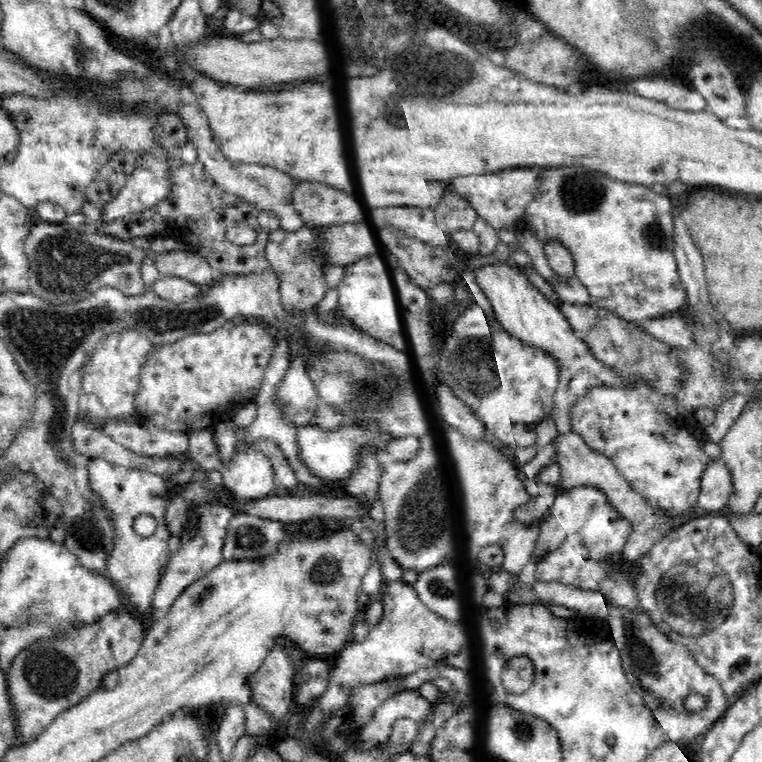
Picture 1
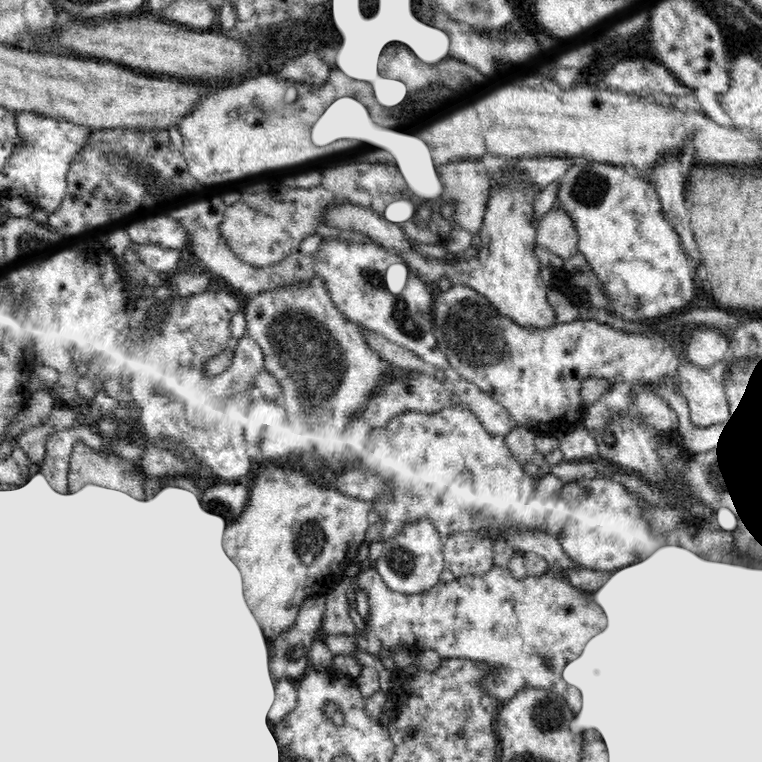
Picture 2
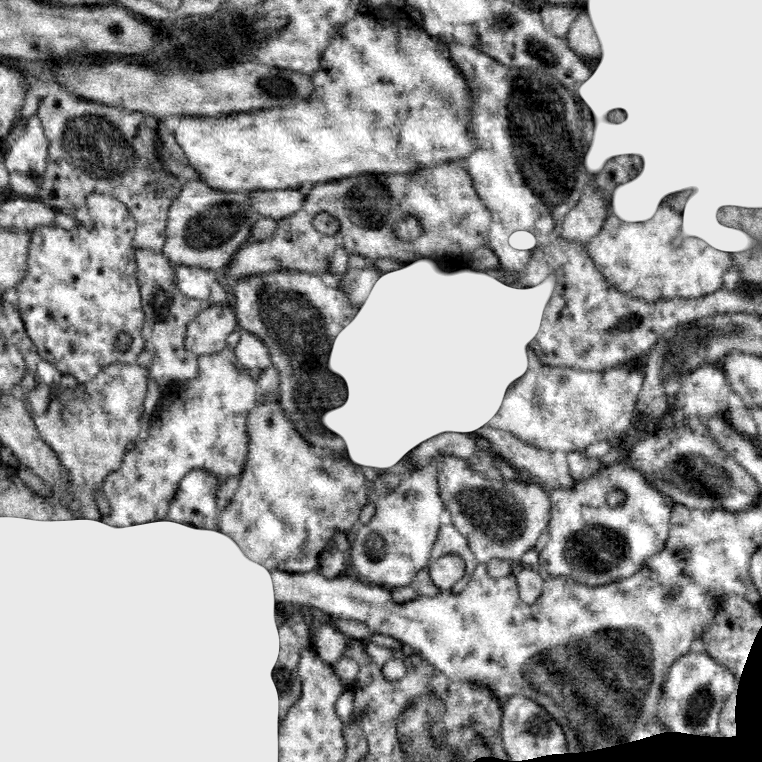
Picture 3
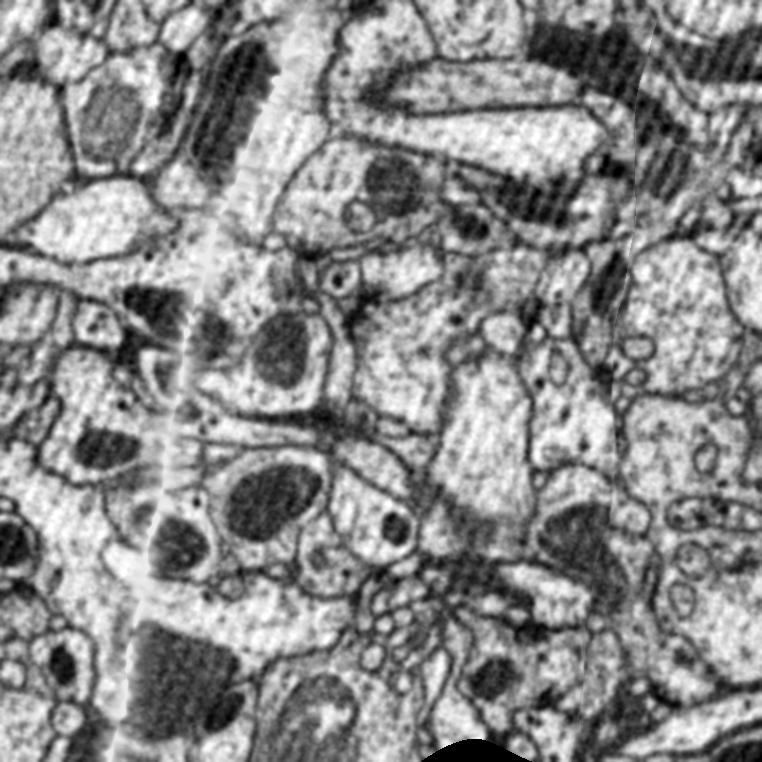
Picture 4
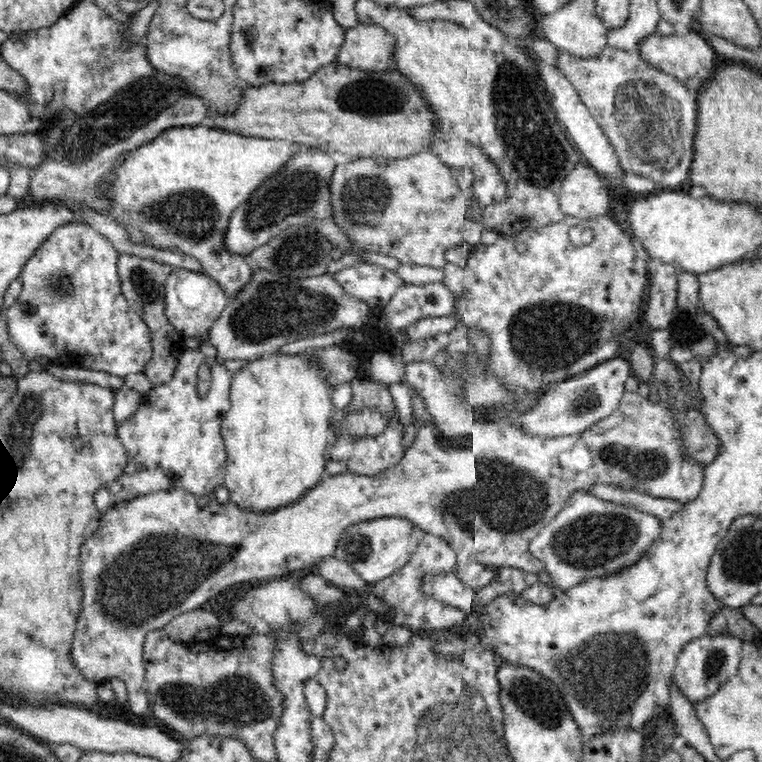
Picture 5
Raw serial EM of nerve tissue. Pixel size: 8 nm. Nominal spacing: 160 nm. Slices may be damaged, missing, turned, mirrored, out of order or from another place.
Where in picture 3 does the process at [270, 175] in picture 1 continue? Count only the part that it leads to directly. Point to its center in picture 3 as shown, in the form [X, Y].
[276, 206]

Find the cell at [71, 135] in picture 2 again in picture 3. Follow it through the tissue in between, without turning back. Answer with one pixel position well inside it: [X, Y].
[29, 155]

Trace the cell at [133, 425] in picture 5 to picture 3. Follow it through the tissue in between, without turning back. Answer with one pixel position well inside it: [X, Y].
[202, 424]

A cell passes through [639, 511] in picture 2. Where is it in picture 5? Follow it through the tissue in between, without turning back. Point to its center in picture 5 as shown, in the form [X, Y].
[592, 538]

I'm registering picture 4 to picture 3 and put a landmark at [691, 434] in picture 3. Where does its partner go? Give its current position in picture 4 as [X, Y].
[76, 407]

